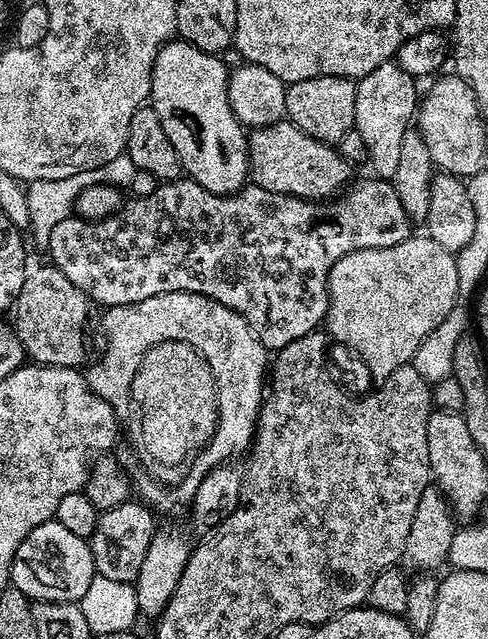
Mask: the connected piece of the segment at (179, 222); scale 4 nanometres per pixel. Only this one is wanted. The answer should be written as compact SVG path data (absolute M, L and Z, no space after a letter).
M376 175L370 176L370 178L370 181L354 180L344 190L343 195L328 203L305 201L301 197L267 191L252 183L246 184L243 189L238 189L236 193L222 195L207 191L203 187L199 187L199 183L188 179L167 181L158 184L156 186L158 189L154 193L147 194L146 197L137 197L134 201L126 200L117 212L99 221L88 221L76 215L63 219L51 231L50 245L47 248L48 260L75 287L85 292L90 300L101 307L130 305L164 293L198 293L209 297L215 303L223 303L226 311L240 318L245 328L252 331L253 336L259 339L259 343L265 346L266 350L276 351L287 347L287 343L292 343L294 339L299 339L299 335L314 332L324 322L325 312L329 306L329 272L331 267L335 267L335 263L339 263L339 259L343 259L343 255L351 255L351 251L395 247L395 243L403 243L403 239L411 236L409 216L403 211L403 203L399 203L399 195L395 191L392 180L382 179Z

